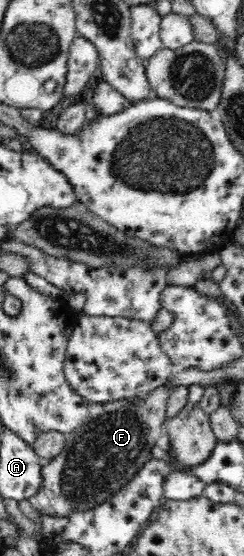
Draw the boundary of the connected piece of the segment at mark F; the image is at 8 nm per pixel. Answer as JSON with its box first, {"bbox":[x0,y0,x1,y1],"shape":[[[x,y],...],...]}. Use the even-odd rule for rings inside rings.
{"bbox":[28,384,172,517],"shape":[[[168,384],[156,389],[143,400],[118,400],[90,404],[89,415],[84,423],[65,434],[66,443],[62,451],[54,459],[42,463],[42,469],[40,469],[41,487],[36,494],[28,499],[32,507],[39,513],[52,517],[66,517],[72,511],[92,509],[126,486],[135,477],[136,471],[142,467],[142,463],[150,461],[150,458],[154,457],[151,453],[153,448],[165,437],[165,430],[161,427],[166,420],[166,403],[172,389],[171,384]]]}

